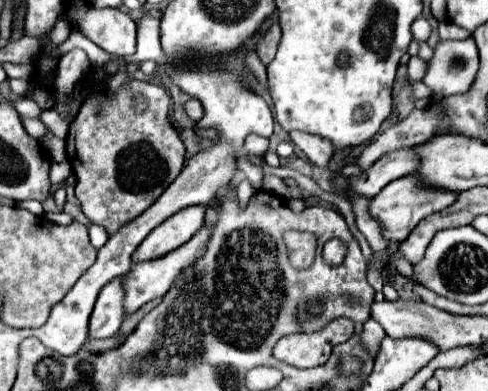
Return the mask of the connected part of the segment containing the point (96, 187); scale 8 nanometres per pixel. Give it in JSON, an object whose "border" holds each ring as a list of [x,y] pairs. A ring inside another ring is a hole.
{"border":[[[133,81],[129,87],[119,89],[119,93],[115,93],[113,97],[105,95],[99,113],[95,113],[95,101],[87,99],[81,105],[77,117],[69,125],[69,135],[65,143],[67,143],[67,161],[73,165],[73,173],[77,177],[75,195],[81,201],[87,219],[95,225],[105,227],[109,235],[117,233],[125,223],[133,221],[145,209],[149,209],[183,169],[185,145],[177,129],[173,127],[169,113],[171,113],[171,97],[165,87]],[[135,97],[145,97],[147,107],[143,111],[135,111]]]}

